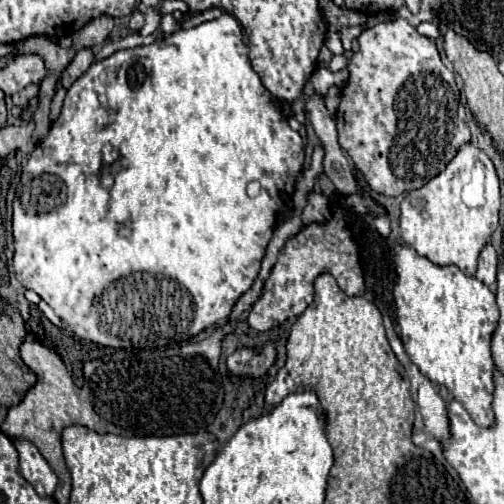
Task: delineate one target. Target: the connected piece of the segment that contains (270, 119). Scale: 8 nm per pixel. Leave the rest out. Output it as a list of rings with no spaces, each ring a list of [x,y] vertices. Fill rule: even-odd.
[[[222,14],[220,18],[216,20],[210,20],[210,22],[204,22],[200,26],[194,26],[190,30],[178,30],[170,36],[164,36],[162,40],[156,40],[148,46],[136,46],[136,48],[128,48],[128,50],[118,50],[114,52],[112,56],[100,60],[100,62],[94,62],[94,66],[90,66],[90,70],[86,70],[86,74],[82,74],[82,78],[78,78],[70,88],[68,88],[68,94],[64,98],[64,106],[62,106],[62,112],[58,116],[58,120],[52,124],[48,136],[34,148],[34,152],[30,154],[28,158],[28,164],[26,164],[26,174],[22,172],[24,176],[24,196],[20,200],[14,202],[14,272],[16,272],[16,278],[18,282],[28,288],[28,290],[34,290],[46,304],[50,304],[54,308],[54,312],[66,322],[66,326],[78,336],[78,338],[84,338],[84,340],[90,340],[94,344],[102,344],[102,346],[110,346],[110,348],[146,348],[146,346],[154,346],[154,348],[166,348],[170,344],[178,344],[180,340],[188,340],[196,334],[200,334],[204,328],[220,322],[220,320],[228,320],[236,300],[246,292],[250,290],[250,286],[254,284],[258,272],[260,272],[260,262],[266,254],[266,246],[272,238],[272,232],[274,232],[274,224],[276,224],[276,214],[280,210],[280,206],[284,202],[288,202],[288,198],[294,194],[294,184],[296,184],[296,176],[302,172],[302,164],[304,164],[304,142],[300,138],[298,132],[294,132],[290,126],[288,126],[288,120],[284,118],[280,106],[276,104],[276,98],[264,88],[260,76],[252,70],[250,66],[250,60],[248,60],[248,46],[244,44],[244,38],[242,38],[242,28],[240,24],[236,22],[234,16],[230,14]],[[258,180],[262,190],[256,198],[248,198],[246,196],[246,186],[250,182]]]

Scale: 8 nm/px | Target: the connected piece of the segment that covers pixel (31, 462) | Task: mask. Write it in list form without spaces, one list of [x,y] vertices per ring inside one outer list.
[[[16,438],[14,446],[20,456],[20,474],[34,486],[40,496],[52,496],[58,478],[44,460],[44,456],[38,452],[38,448],[24,438]]]

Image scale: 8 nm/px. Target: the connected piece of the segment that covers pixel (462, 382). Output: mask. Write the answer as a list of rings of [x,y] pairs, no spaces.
[[[406,244],[394,246],[394,266],[396,280],[392,286],[392,296],[396,306],[396,320],[400,326],[400,338],[406,346],[406,354],[410,354],[410,360],[434,384],[444,384],[452,398],[464,404],[464,408],[470,412],[472,420],[478,426],[492,426],[494,414],[490,402],[494,390],[494,362],[490,352],[490,340],[498,322],[498,306],[494,292],[478,278],[466,276],[458,266],[436,266],[428,258],[416,254],[416,250],[412,250]]]

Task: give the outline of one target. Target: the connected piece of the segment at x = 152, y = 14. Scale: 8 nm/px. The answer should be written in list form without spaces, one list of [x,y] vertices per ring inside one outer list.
[[[148,8],[148,10],[146,10],[146,24],[144,24],[144,28],[140,30],[140,34],[142,34],[142,36],[152,34],[152,32],[160,26],[160,20],[162,20],[162,12],[156,10],[156,8]]]

